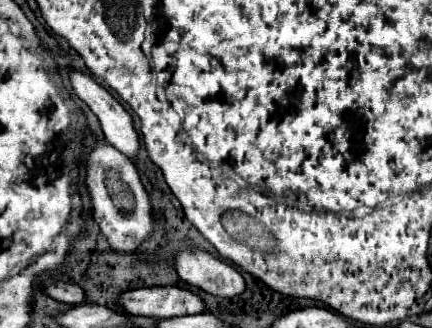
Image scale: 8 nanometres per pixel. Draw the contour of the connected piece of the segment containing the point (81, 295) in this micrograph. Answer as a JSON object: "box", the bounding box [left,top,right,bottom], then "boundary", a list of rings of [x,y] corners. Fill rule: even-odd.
{"box":[45,282,85,304],"boundary":[[[55,282],[55,286],[45,286],[45,292],[47,296],[51,296],[53,300],[59,300],[59,302],[65,302],[65,304],[81,304],[85,302],[85,292],[81,286],[77,284],[71,284],[71,282]]]}

